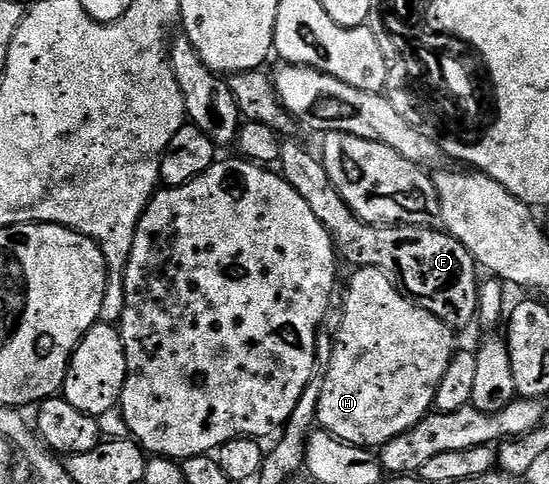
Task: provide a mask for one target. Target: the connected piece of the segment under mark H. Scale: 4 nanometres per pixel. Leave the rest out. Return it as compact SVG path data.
M364 266L353 273L346 290L346 306L341 307L342 323L333 338L331 358L324 366L326 375L320 378L316 422L342 442L380 448L389 438L403 434L425 414L431 413L438 385L444 380L444 372L456 349L455 331L431 310L403 293L383 267Z

